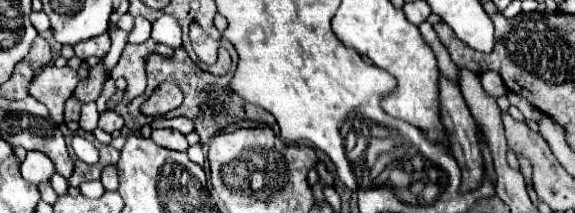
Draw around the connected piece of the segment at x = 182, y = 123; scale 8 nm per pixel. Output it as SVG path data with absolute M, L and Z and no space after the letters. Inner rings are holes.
M184 116L172 118L172 120L160 118L160 120L154 120L150 126L152 126L152 128L174 128L174 130L178 130L178 132L182 132L182 134L188 134L188 132L194 130L192 120L188 120L188 118L184 118Z

